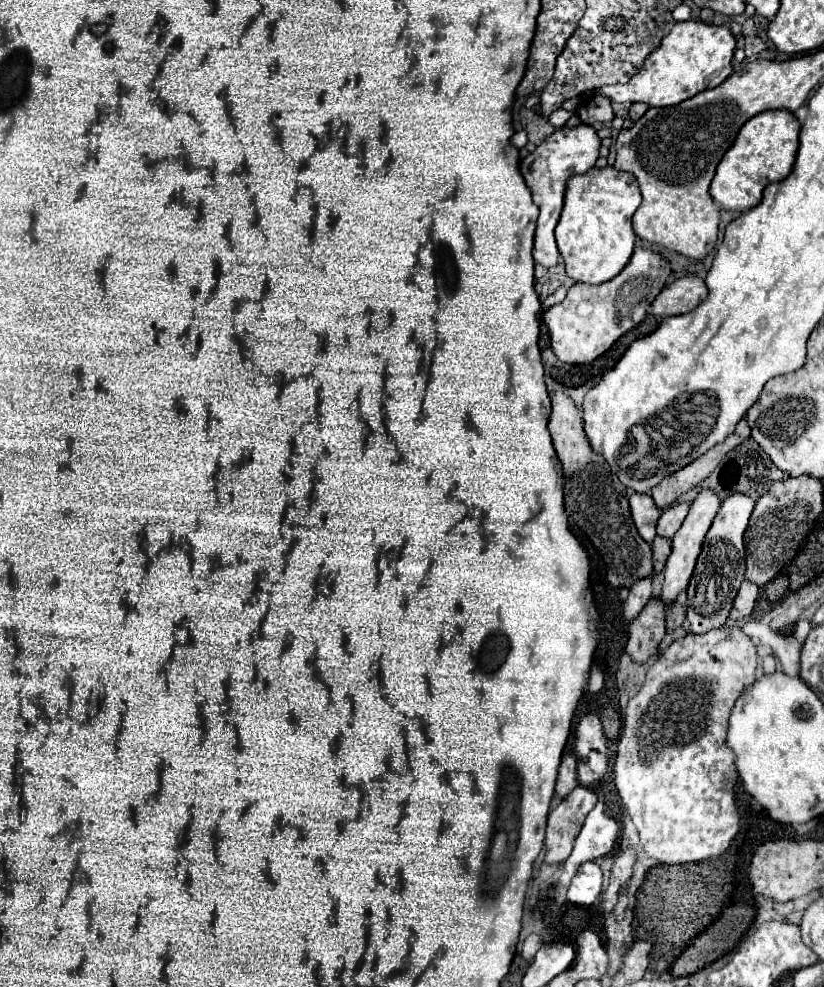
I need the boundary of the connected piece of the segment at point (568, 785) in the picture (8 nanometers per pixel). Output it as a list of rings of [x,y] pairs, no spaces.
[[[572,753],[563,754],[560,773],[558,773],[558,783],[556,783],[556,797],[566,797],[578,785],[576,765],[578,765],[576,755],[572,755]]]

